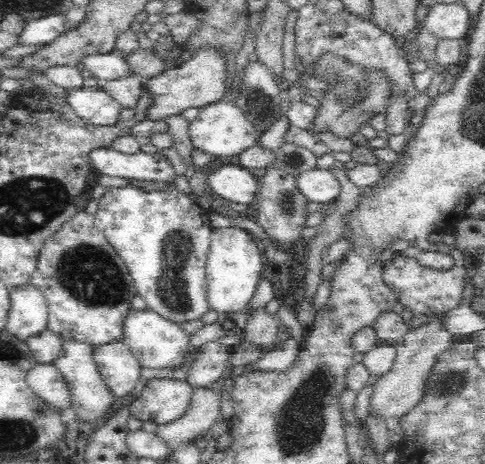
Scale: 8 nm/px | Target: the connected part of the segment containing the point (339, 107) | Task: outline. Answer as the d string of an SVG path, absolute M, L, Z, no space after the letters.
M322 52L313 63L314 78L330 83L331 91L326 91L325 97L320 100L321 106L316 112L316 118L308 132L316 133L328 131L340 138L350 139L352 134L359 132L362 124L368 124L368 118L384 113L392 99L391 82L384 70L365 70L361 66L350 64L331 52Z

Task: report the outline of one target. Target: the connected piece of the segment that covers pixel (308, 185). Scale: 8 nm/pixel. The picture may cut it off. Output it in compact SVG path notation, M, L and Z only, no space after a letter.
M317 166L295 176L296 189L315 203L328 203L336 200L341 192L340 183L329 170Z

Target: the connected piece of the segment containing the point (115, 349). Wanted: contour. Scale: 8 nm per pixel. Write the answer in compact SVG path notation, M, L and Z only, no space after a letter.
M123 341L92 346L93 359L107 384L116 397L124 397L132 392L140 376L141 366Z

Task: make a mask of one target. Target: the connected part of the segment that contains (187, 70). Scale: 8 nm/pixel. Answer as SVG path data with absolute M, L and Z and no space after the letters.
M202 46L194 54L189 55L189 60L176 64L175 67L167 68L162 74L148 78L145 88L150 91L153 101L147 108L147 116L150 120L162 120L181 114L187 108L203 106L225 99L225 78L227 77L227 58L215 48Z

